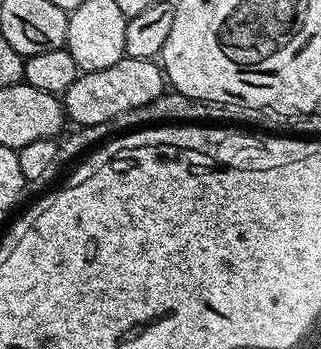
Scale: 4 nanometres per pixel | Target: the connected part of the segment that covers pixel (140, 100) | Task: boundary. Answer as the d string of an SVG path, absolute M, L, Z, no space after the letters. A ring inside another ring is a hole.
M124 56L112 63L112 67L104 67L100 71L79 72L76 83L72 83L72 87L61 94L60 100L67 118L75 126L81 127L108 123L108 119L116 119L116 115L124 115L124 111L144 107L152 103L152 99L159 97L167 85L166 74L157 60Z

